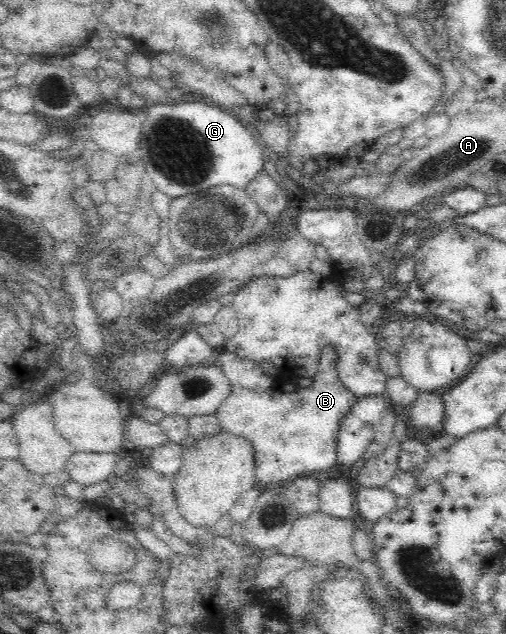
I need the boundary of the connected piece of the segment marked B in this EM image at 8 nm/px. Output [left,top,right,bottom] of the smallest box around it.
[212,345,358,489]

